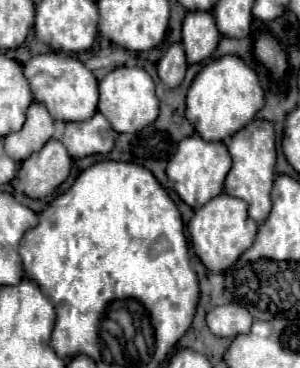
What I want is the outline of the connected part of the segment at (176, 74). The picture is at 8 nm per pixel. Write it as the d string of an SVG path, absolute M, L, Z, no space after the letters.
M182 43L170 45L170 49L166 51L166 55L158 61L160 81L162 81L166 87L170 87L170 89L178 87L178 85L184 81L186 69L188 69L188 63L186 63L186 55L184 55Z

